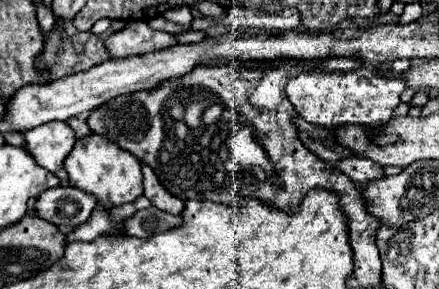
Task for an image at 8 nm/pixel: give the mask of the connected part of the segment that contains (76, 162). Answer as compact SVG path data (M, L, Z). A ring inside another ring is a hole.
M90 133L78 139L72 153L64 161L64 169L68 171L70 185L96 195L96 199L100 199L106 207L124 205L142 195L140 159L136 159L136 155L132 155L130 151L116 147L116 143L108 143L108 139L104 139L102 135Z

